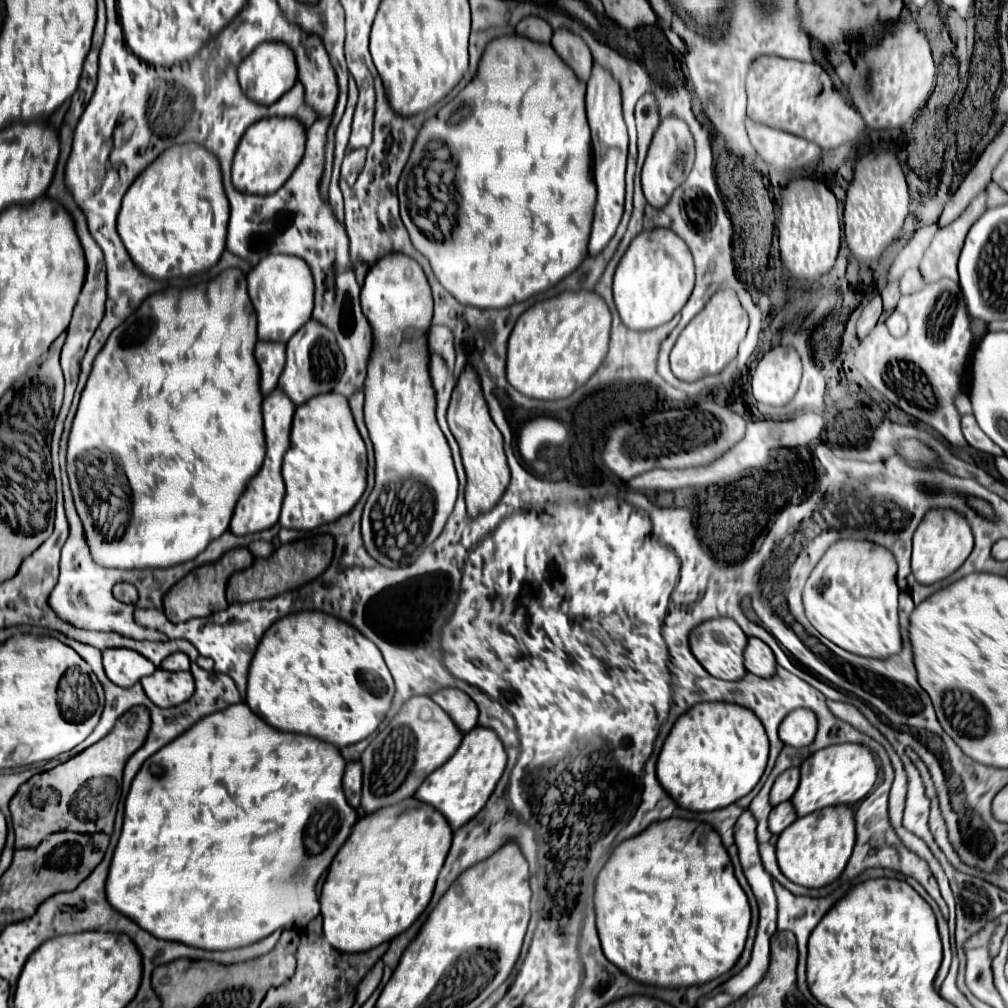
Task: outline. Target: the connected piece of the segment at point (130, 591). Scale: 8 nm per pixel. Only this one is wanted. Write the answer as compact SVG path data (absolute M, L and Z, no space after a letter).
M125 585L125 589L113 589L113 595L123 603L135 603L139 599L137 589L133 589L131 585Z

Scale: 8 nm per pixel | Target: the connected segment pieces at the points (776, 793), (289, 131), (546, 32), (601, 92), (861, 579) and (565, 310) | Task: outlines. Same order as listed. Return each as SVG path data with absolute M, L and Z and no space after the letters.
M787 769L785 773L781 773L771 789L771 805L779 805L783 801L789 801L793 797L793 793L797 791L799 785L799 769Z
M267 117L251 125L233 159L231 179L241 193L269 195L275 193L299 165L305 149L305 127L293 117Z
M525 17L517 25L517 35L527 37L527 39L537 41L537 43L549 43L553 37L553 29L547 21L543 21L539 17Z
M597 63L587 81L587 121L593 141L593 179L597 185L597 203L589 237L589 255L601 253L617 231L625 201L625 163L627 163L627 127L621 115L621 91L617 81Z
M837 541L827 549L803 589L805 615L811 625L849 653L885 659L899 653L901 631L897 615L897 563L881 545L869 541Z
M567 291L567 293L561 293L559 297L533 305L517 319L517 323L511 331L511 337L509 337L509 347L507 347L507 381L509 381L509 385L531 399L551 401L551 399L569 397L577 387L585 385L589 381L589 377L601 365L601 361L607 353L609 329L611 329L609 307L605 305L605 301L599 295L589 293L589 291L579 291L579 293Z

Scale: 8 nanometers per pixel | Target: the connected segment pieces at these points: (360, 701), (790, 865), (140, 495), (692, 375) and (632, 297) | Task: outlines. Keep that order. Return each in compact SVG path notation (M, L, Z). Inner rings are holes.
M303 611L279 619L263 635L249 667L245 701L255 715L283 733L311 735L335 745L337 749L343 749L377 731L391 707L393 695L393 677L375 643L337 617L319 611Z
M837 805L815 811L807 817L799 817L793 825L789 825L779 835L777 861L783 875L793 883L809 889L821 889L843 875L847 861L851 859L853 847L855 847L853 809L847 805Z
M227 269L221 275L217 275L213 281L209 281L205 287L199 289L187 289L177 293L155 293L147 297L139 309L123 323L119 325L111 337L107 339L105 347L99 351L99 355L93 361L93 371L87 379L87 385L81 393L81 401L73 419L73 427L69 433L69 459L67 467L73 465L79 453L89 449L107 449L111 451L119 465L123 465L123 471L127 477L129 488L131 488L131 521L127 525L127 533L123 533L121 541L105 543L99 533L95 533L95 527L91 525L91 513L81 515L83 527L87 529L87 545L91 549L91 557L97 565L109 567L109 569L167 569L171 565L179 565L183 561L195 559L211 541L221 537L229 529L229 521L233 515L233 509L237 505L237 499L243 495L243 489L255 477L259 471L259 465L265 457L265 439L263 439L263 419L261 419L261 401L263 395L259 391L259 367L253 357L253 347L257 343L255 337L255 311L247 295L247 283L245 275L239 269Z
M731 289L717 291L709 303L697 313L691 323L681 331L673 351L671 351L671 371L681 381L697 381L705 375L721 373L727 363L731 363L737 355L739 343L745 339L749 327L749 319L745 309L741 307L737 295Z
M669 229L643 231L621 257L613 279L613 301L623 325L631 331L651 331L669 323L693 291L693 259L687 245Z

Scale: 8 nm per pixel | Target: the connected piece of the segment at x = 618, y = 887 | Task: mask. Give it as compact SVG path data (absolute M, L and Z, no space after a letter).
M683 819L659 821L659 823L651 825L647 831L639 833L637 837L631 837L631 839L627 839L615 847L613 855L609 857L609 861L605 863L605 867L601 869L601 873L597 877L595 913L597 913L597 931L599 931L599 939L601 939L601 947L603 947L605 957L613 965L617 965L623 973L627 973L631 979L641 981L641 983L649 983L649 985L657 985L657 987L669 987L669 989L703 985L703 983L709 983L721 975L729 973L745 949L745 941L747 941L747 933L749 933L749 925L751 925L751 907L749 907L747 895L735 877L735 869L731 865L727 849L721 843L719 833L715 833L715 829L707 823L683 821Z

